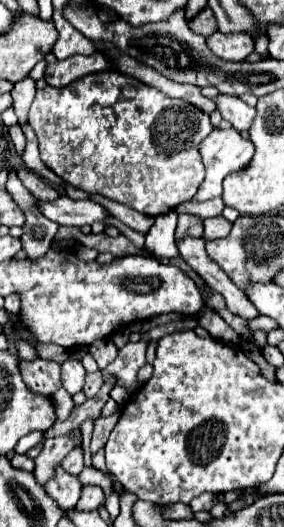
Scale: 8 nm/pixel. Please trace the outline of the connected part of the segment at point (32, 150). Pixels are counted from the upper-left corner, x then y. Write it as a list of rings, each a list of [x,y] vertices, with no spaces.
[[[26,124],[22,130],[27,141],[26,149],[22,156],[25,165],[29,167],[28,169],[46,178],[53,184],[62,186],[62,180],[41,161],[38,151],[38,141],[34,130],[29,124]]]

